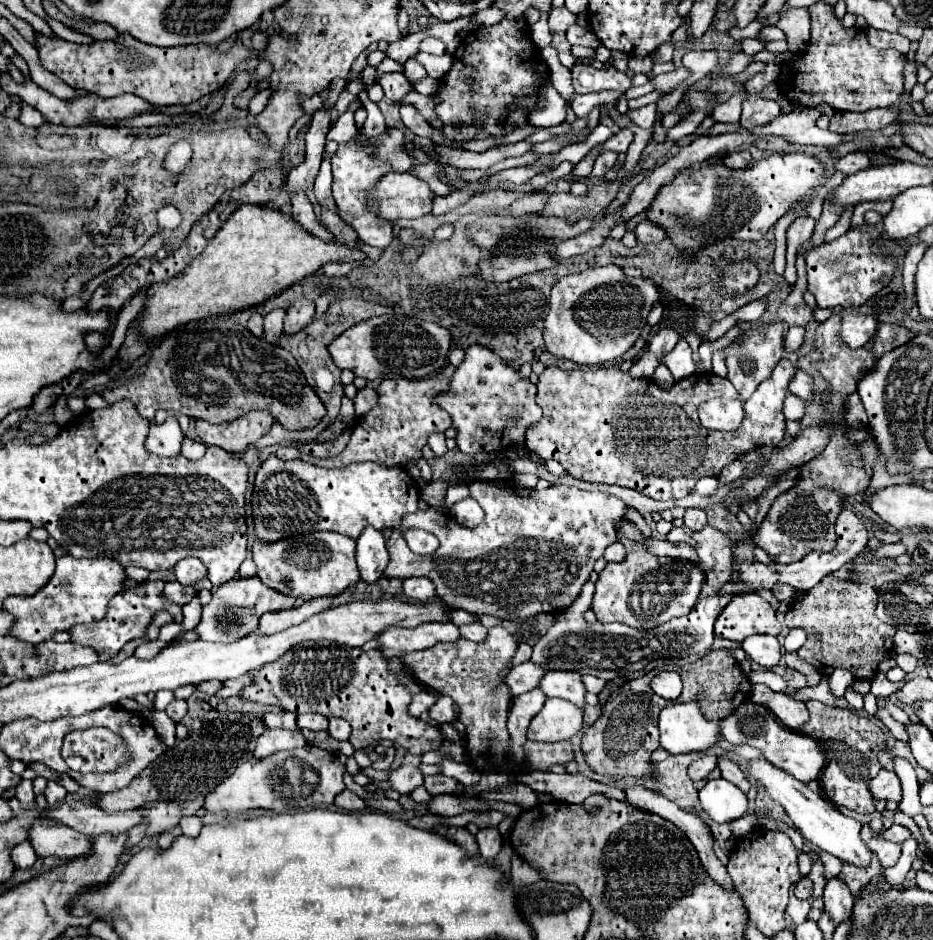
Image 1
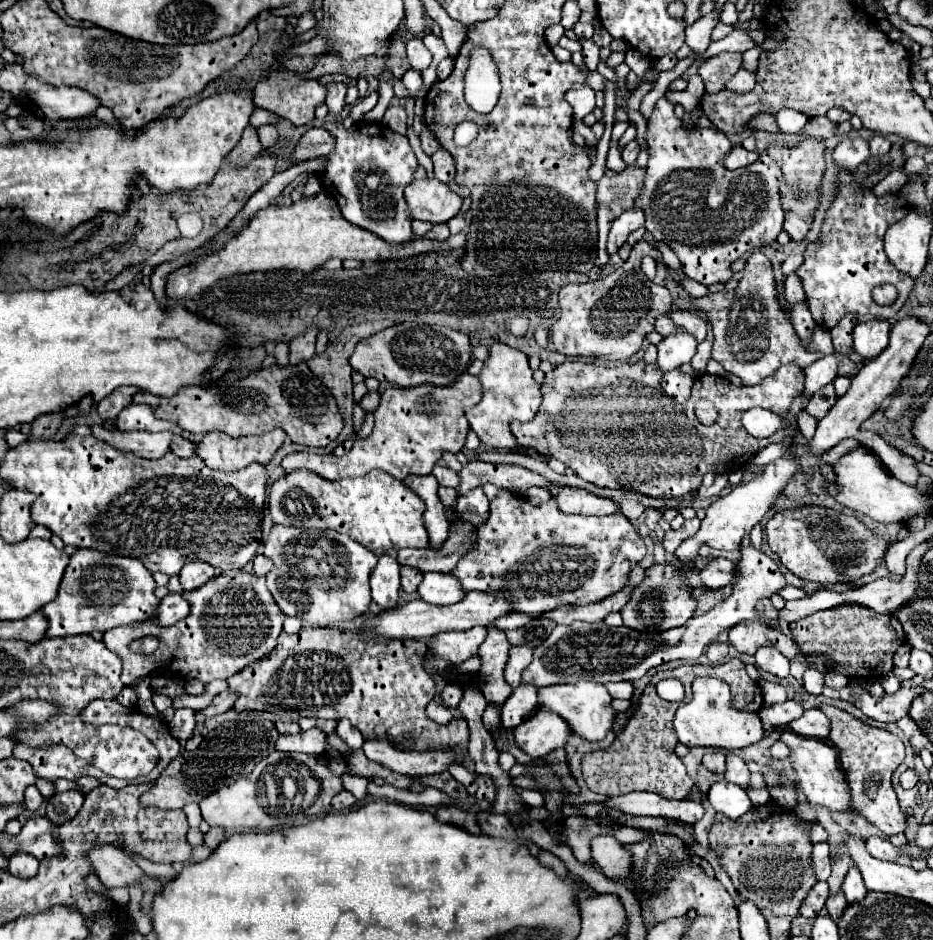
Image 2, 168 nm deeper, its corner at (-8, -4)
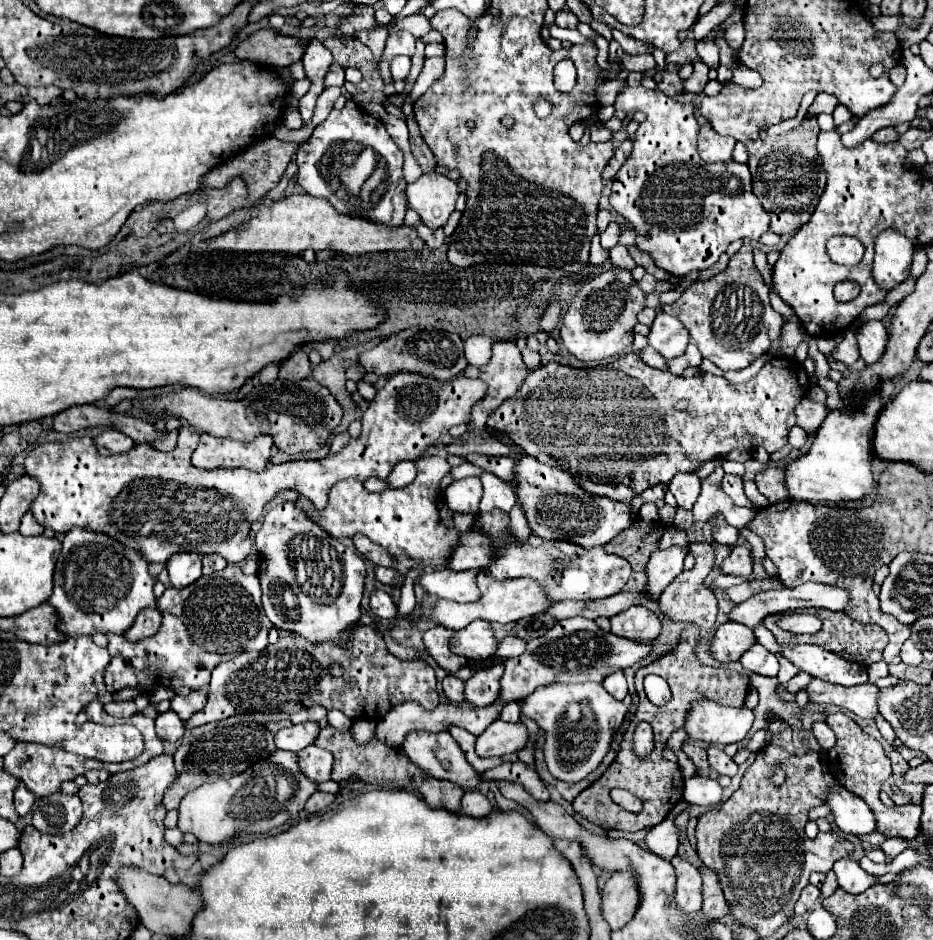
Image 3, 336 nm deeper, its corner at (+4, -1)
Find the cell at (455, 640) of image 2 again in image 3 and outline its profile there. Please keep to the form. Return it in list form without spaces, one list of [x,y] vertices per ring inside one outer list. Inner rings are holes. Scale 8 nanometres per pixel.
[[[474,620],[466,628],[456,630],[450,638],[450,650],[470,660],[486,660],[496,650],[496,638],[490,624],[484,620]]]

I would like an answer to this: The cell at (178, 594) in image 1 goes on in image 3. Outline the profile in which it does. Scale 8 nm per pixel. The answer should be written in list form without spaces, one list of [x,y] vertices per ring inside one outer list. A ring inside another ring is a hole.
[[[146,608],[146,610],[142,610],[140,614],[138,614],[138,618],[136,618],[136,622],[132,624],[132,628],[124,634],[128,640],[132,640],[132,642],[138,642],[138,640],[142,640],[142,638],[146,638],[146,636],[152,636],[152,634],[156,634],[158,632],[158,628],[160,628],[160,624],[162,624],[162,616],[160,616],[160,612],[158,612],[158,608]]]

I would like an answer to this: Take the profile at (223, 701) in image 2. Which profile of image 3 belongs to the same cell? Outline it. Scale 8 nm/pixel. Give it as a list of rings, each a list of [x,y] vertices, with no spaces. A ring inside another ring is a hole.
[[[196,690],[196,692],[190,692],[188,696],[174,696],[172,698],[172,710],[178,712],[178,716],[182,720],[188,720],[194,712],[202,710],[206,704],[206,692],[202,690]]]

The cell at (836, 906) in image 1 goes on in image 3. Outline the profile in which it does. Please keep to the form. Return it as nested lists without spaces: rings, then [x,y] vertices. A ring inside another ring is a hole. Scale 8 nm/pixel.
[[[842,858],[834,864],[834,872],[836,872],[836,878],[838,878],[838,884],[844,892],[850,892],[850,894],[860,894],[864,892],[868,886],[876,882],[890,883],[896,879],[896,873],[886,873],[880,878],[871,876],[852,858]]]

